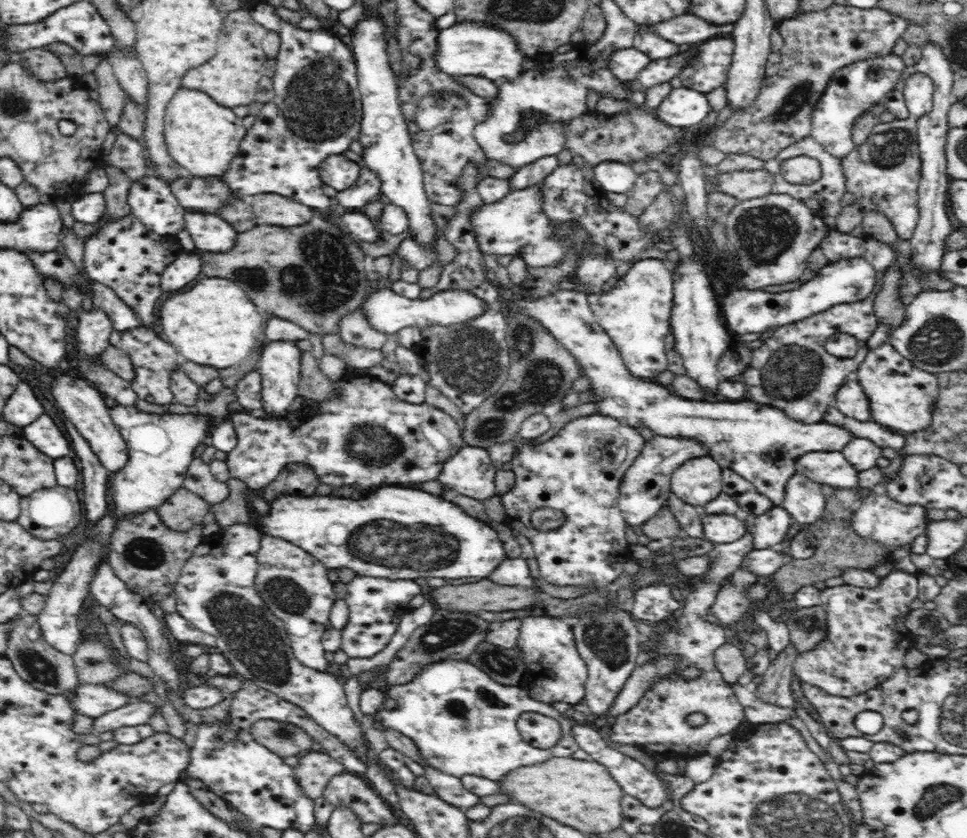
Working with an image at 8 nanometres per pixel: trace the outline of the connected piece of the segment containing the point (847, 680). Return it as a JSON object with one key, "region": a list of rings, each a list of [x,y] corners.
{"region":[[[893,569],[888,576],[880,580],[878,588],[868,589],[842,584],[821,592],[819,605],[826,613],[827,636],[816,645],[814,651],[800,654],[794,662],[793,674],[796,674],[802,683],[816,685],[829,695],[848,698],[876,688],[890,679],[900,668],[904,668],[904,657],[914,647],[913,637],[907,630],[905,620],[910,610],[910,603],[919,594],[917,574],[910,575]]]}

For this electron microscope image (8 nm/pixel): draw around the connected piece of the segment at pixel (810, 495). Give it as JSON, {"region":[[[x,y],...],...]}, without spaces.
{"region":[[[792,475],[786,484],[781,506],[793,517],[794,522],[811,525],[824,514],[825,496],[821,485],[804,475]]]}

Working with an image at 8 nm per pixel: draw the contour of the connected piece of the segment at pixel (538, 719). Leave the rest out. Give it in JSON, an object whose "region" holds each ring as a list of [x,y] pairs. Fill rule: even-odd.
{"region":[[[524,713],[517,725],[523,739],[536,748],[554,747],[564,736],[560,723],[551,716]]]}

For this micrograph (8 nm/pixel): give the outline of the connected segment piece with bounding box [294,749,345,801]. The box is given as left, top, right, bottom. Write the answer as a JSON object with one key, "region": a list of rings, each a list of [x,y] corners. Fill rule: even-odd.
{"region":[[[315,749],[299,756],[294,771],[304,793],[314,801],[323,796],[328,781],[333,776],[344,772],[345,768],[329,754]]]}

